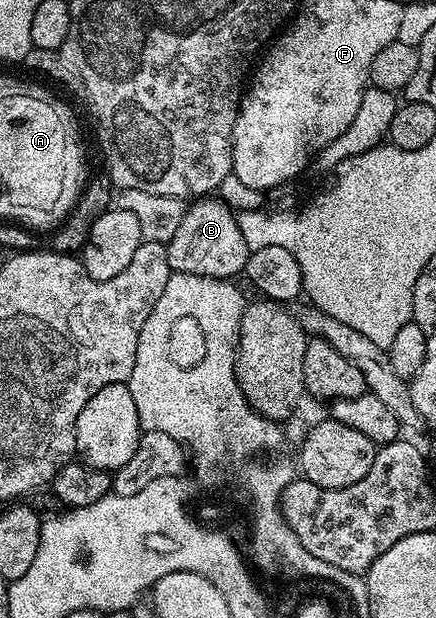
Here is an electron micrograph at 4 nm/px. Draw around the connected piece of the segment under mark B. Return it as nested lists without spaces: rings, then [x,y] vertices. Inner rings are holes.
[[[199,198],[188,207],[187,213],[181,218],[181,226],[177,226],[177,234],[167,245],[167,257],[172,272],[181,274],[197,274],[210,280],[231,280],[242,273],[247,266],[247,259],[252,251],[248,248],[245,238],[241,238],[241,226],[237,226],[237,215],[227,204],[215,198]]]

